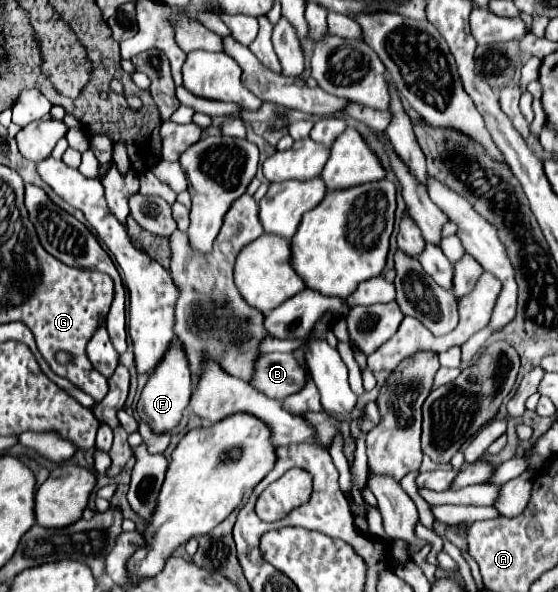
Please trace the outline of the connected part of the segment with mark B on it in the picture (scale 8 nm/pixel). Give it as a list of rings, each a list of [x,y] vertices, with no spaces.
[[[273,352],[257,358],[249,384],[269,398],[283,400],[289,394],[295,394],[303,382],[305,370],[297,364],[293,354]]]

